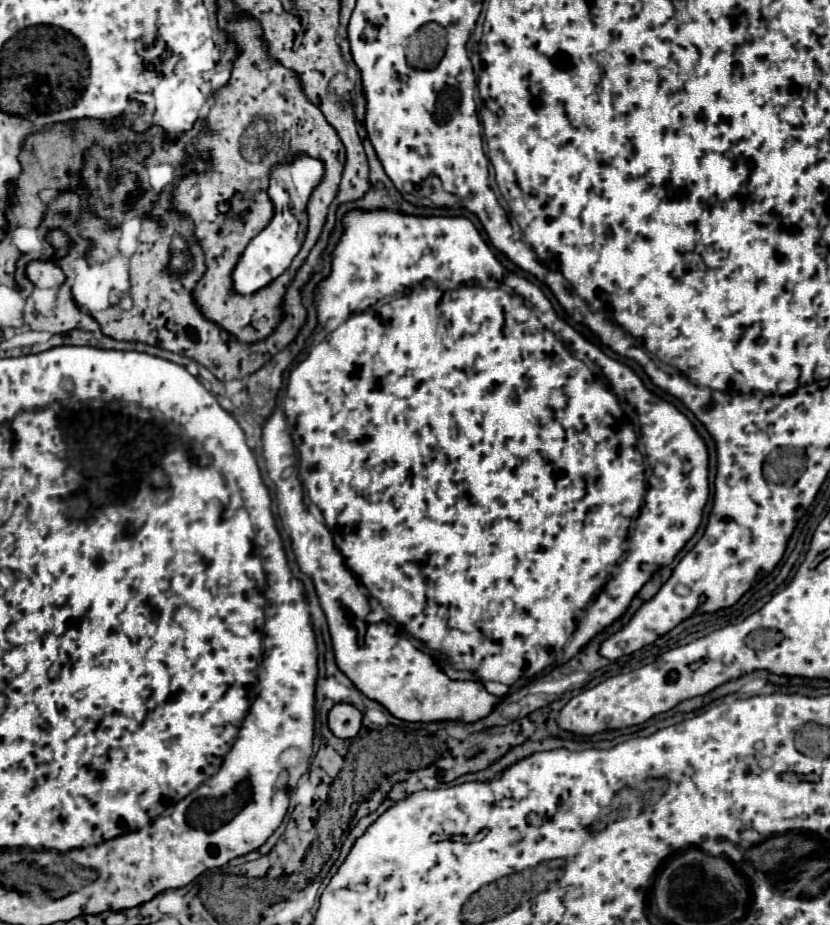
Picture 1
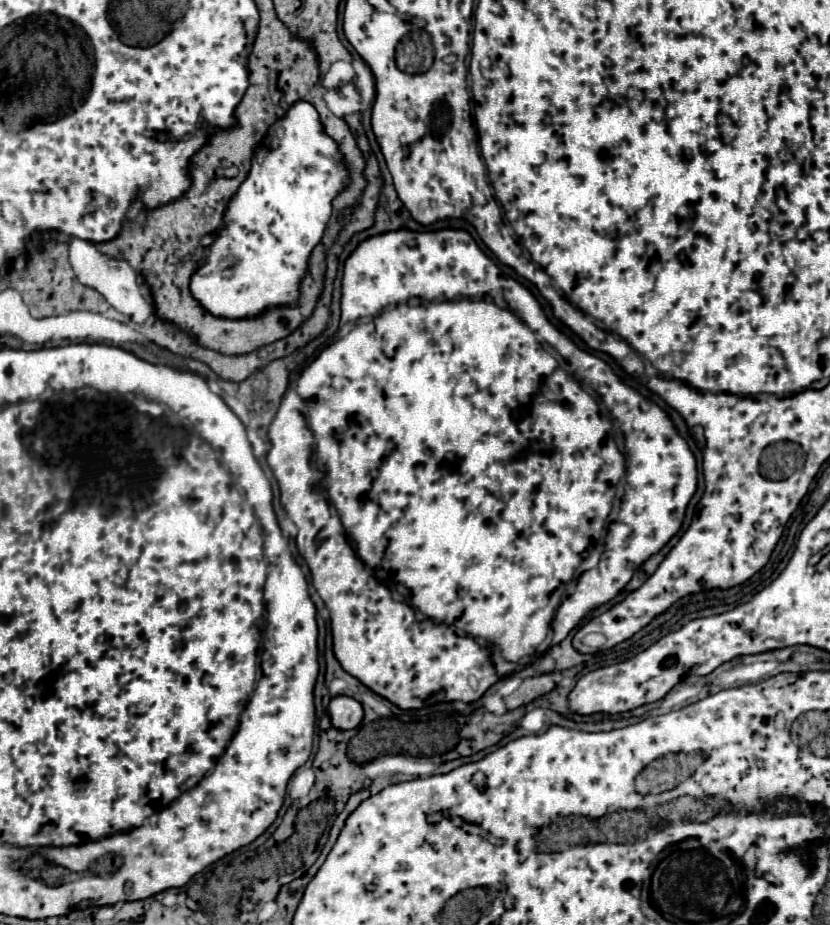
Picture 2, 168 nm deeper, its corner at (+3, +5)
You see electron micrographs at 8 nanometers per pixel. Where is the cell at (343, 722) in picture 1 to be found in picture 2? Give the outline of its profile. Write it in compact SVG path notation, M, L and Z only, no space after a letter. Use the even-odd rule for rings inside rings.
M336 696L330 700L332 724L340 730L352 730L362 722L362 704L350 696Z

